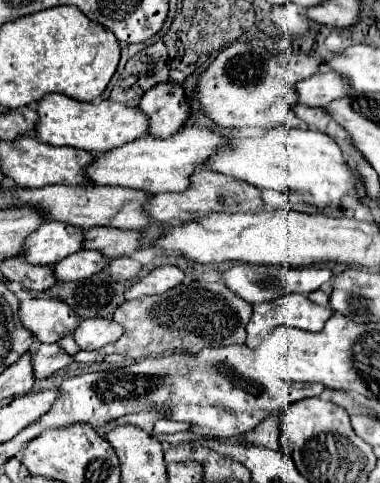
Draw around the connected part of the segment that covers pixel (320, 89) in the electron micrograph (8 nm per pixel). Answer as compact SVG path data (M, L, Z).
M323 70L301 80L301 84L297 86L297 102L305 106L323 106L331 100L347 96L349 90L349 84L341 76L331 70Z

